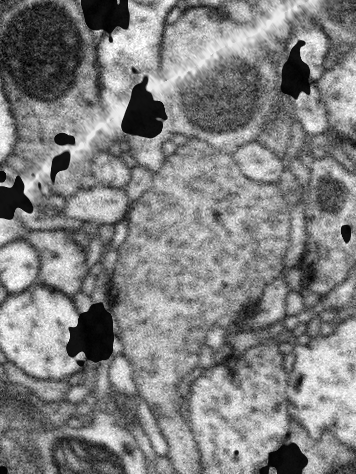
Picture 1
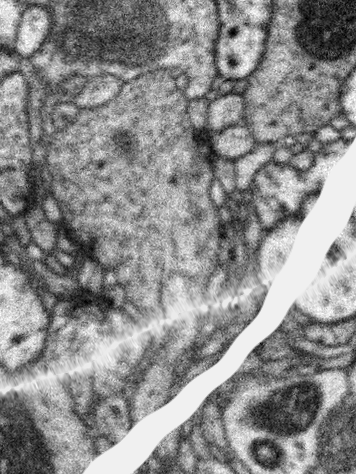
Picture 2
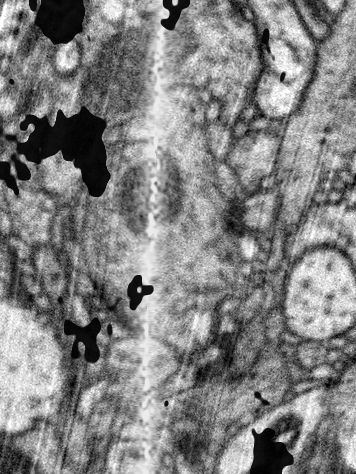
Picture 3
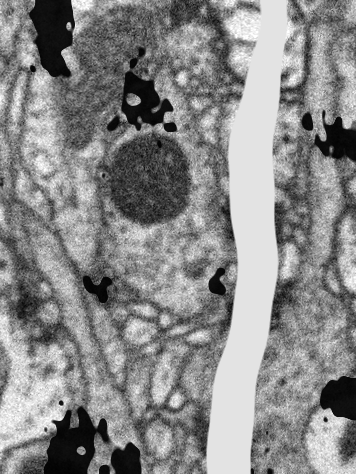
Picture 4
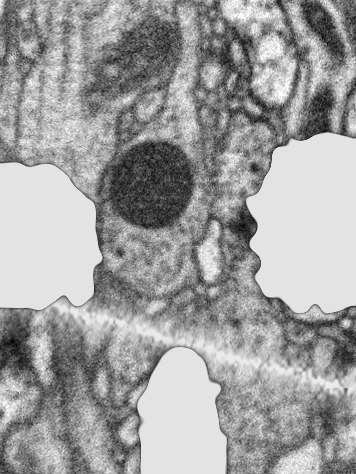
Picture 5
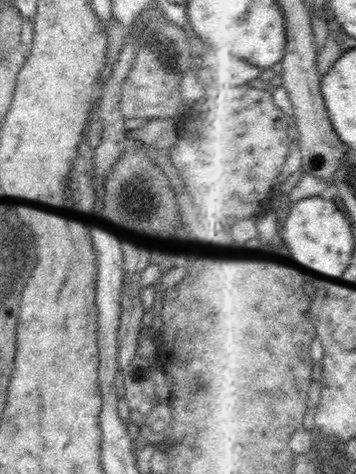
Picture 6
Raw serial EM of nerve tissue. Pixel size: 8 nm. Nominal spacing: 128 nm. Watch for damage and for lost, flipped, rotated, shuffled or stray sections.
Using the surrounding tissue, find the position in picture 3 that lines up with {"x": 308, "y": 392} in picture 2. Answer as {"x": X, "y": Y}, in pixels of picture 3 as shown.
{"x": 285, "y": 415}

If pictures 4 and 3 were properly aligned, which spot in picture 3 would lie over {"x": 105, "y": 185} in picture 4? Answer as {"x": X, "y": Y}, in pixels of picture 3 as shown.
{"x": 106, "y": 199}

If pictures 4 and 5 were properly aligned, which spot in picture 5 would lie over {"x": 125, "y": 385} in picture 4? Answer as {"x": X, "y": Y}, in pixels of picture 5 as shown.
{"x": 103, "y": 386}

